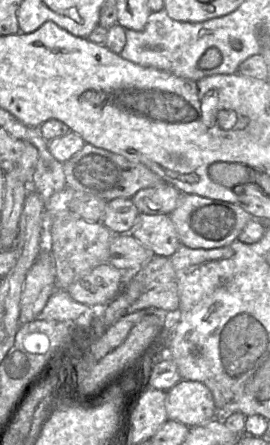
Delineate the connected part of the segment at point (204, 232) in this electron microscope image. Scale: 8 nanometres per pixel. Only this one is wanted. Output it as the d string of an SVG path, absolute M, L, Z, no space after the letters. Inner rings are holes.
M183 194L178 206L170 213L180 243L192 249L214 249L238 239L246 224L254 217L236 204L197 194Z

